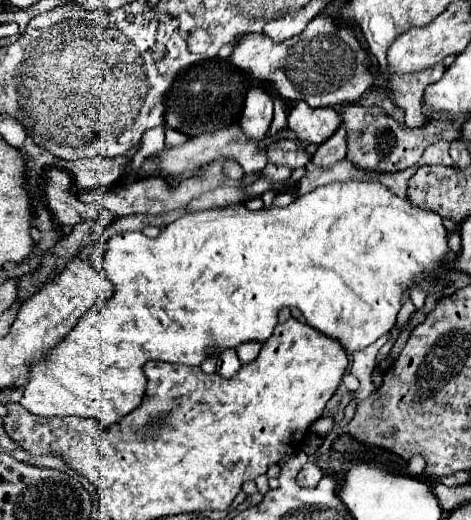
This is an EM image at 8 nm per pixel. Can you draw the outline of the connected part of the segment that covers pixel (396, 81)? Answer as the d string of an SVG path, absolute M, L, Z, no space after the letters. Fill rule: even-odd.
M438 62L436 66L416 72L416 74L404 74L404 76L390 76L388 86L394 94L394 102L404 110L406 124L414 126L414 122L424 122L424 114L420 108L420 100L424 94L424 88L444 74L444 64Z

